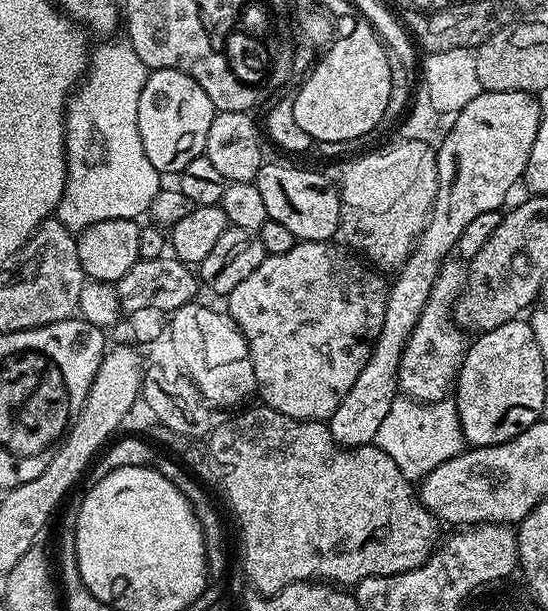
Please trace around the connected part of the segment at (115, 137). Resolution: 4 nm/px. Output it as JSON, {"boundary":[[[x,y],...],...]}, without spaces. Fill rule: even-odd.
{"boundary":[[[118,40],[103,41],[106,43],[91,53],[86,76],[78,83],[66,104],[66,187],[58,201],[56,217],[72,232],[81,232],[100,221],[141,219],[141,214],[143,217],[149,211],[152,200],[164,186],[163,175],[152,168],[152,160],[144,156],[144,144],[140,140],[138,127],[140,92],[144,92],[148,67],[140,56],[136,56],[129,41],[114,41]]]}

